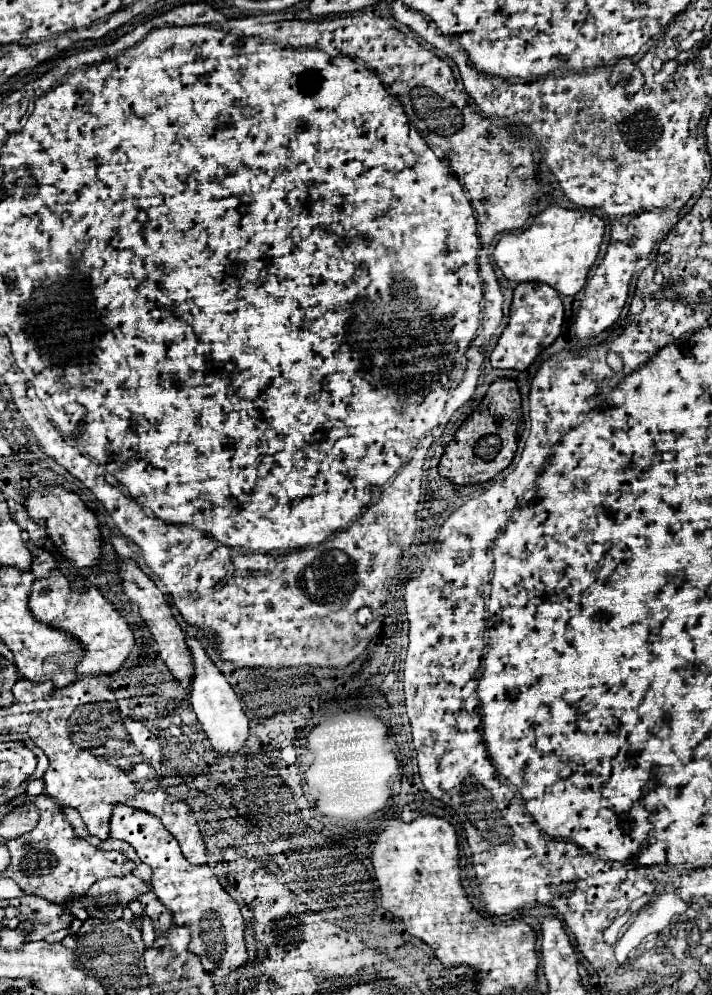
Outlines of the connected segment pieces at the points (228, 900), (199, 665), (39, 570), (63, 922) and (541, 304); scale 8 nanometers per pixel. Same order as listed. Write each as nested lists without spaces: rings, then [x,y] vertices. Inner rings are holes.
[[[118,803],[110,817],[110,837],[130,843],[140,861],[152,867],[152,891],[174,913],[176,925],[188,925],[194,931],[188,949],[202,959],[206,971],[224,975],[240,965],[246,965],[248,953],[242,937],[244,919],[238,903],[222,889],[208,865],[188,863],[178,841],[166,831],[158,817]]]
[[[186,635],[186,645],[188,645],[188,649],[192,653],[192,661],[194,661],[194,675],[192,675],[190,687],[188,687],[188,701],[194,707],[194,713],[198,715],[198,721],[200,721],[204,733],[208,735],[212,747],[220,755],[236,753],[238,749],[244,747],[244,741],[248,737],[248,717],[242,711],[242,703],[240,703],[238,695],[234,693],[234,689],[230,687],[230,683],[226,681],[226,677],[222,675],[222,671],[216,667],[216,663],[210,659],[206,649],[202,647],[202,643],[196,637]]]
[[[28,545],[28,549],[30,549],[32,559],[34,559],[34,563],[32,563],[32,573],[34,573],[36,577],[46,577],[46,575],[50,575],[50,571],[56,567],[56,557],[54,557],[52,553],[48,553],[46,549],[40,549],[40,547],[36,547],[36,545]]]
[[[23,895],[20,901],[29,906],[27,908],[20,904],[20,913],[33,925],[28,941],[43,940],[47,935],[58,931],[58,929],[68,927],[70,921],[72,921],[72,913],[66,907],[58,907],[50,901],[46,901],[46,899],[40,899],[35,895]]]
[[[520,283],[514,289],[514,301],[510,307],[510,321],[504,333],[498,339],[496,349],[490,355],[492,367],[498,369],[516,369],[524,371],[532,365],[532,361],[540,355],[542,349],[554,343],[554,339],[560,335],[564,323],[564,309],[560,295],[546,283]]]

